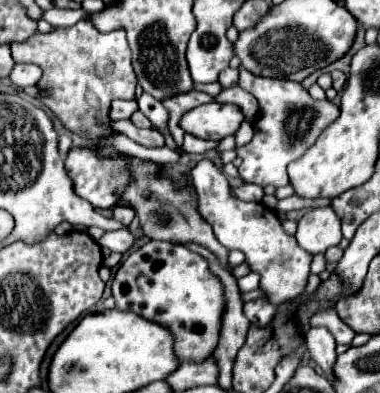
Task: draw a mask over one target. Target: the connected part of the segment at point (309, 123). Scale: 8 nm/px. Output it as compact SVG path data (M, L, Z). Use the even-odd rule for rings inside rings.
M240 70L238 86L242 86L258 100L258 118L252 124L254 138L244 146L236 146L235 139L228 136L219 142L218 152L228 148L236 150L238 158L242 160L238 172L244 182L260 184L262 187L272 184L276 188L290 184L290 178L286 176L286 166L298 160L316 142L322 130L338 118L340 108L328 100L314 100L300 82L260 78L250 74L248 70ZM260 114L266 114L268 118L262 118Z

